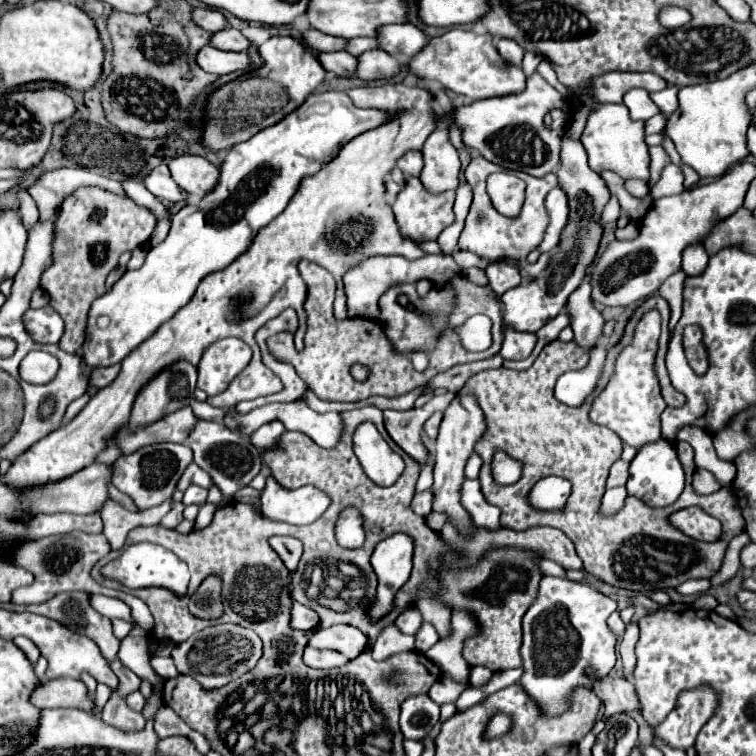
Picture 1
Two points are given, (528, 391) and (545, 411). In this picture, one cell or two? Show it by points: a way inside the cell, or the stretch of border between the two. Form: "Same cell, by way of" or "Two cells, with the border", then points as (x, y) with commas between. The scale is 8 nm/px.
Same cell, by way of (534, 400)

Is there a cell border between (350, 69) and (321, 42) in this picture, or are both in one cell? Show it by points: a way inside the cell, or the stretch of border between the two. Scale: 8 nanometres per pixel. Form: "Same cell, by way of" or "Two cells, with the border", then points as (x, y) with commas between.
Two cells, with the border (317, 54), (323, 52), (336, 52), (346, 50)

